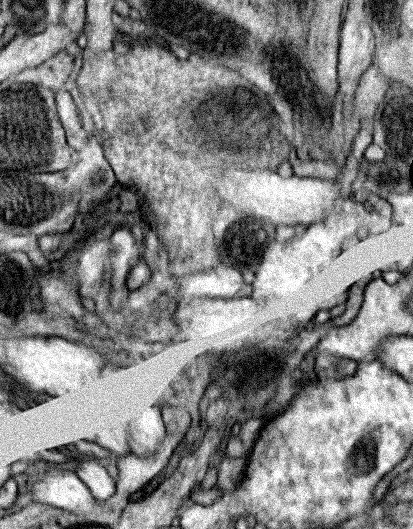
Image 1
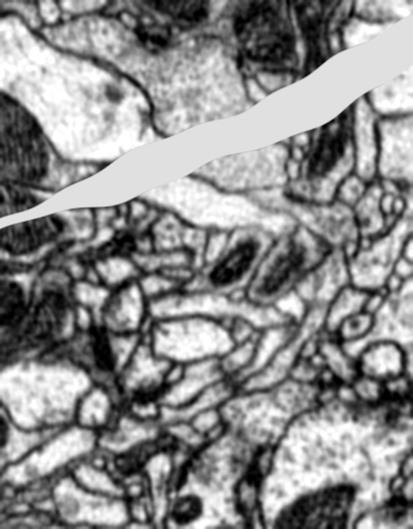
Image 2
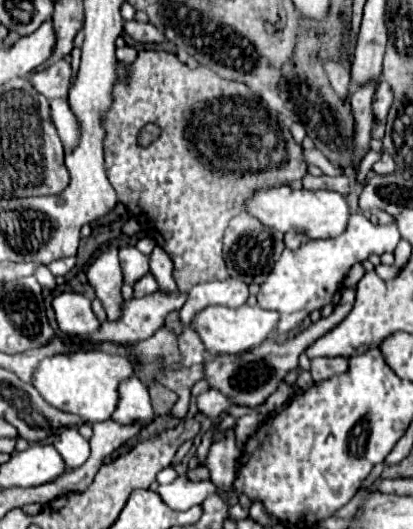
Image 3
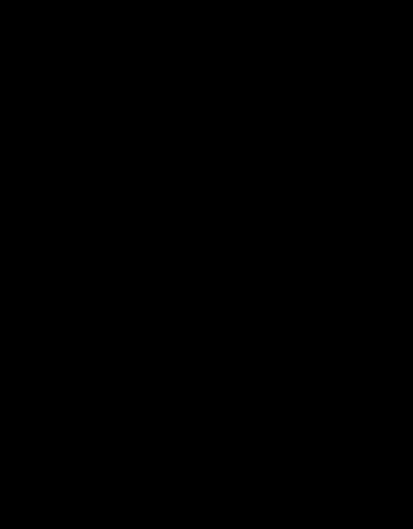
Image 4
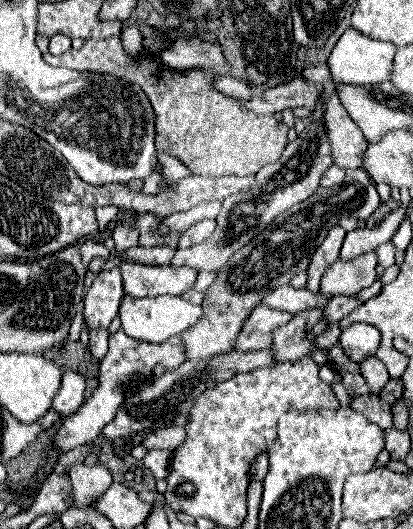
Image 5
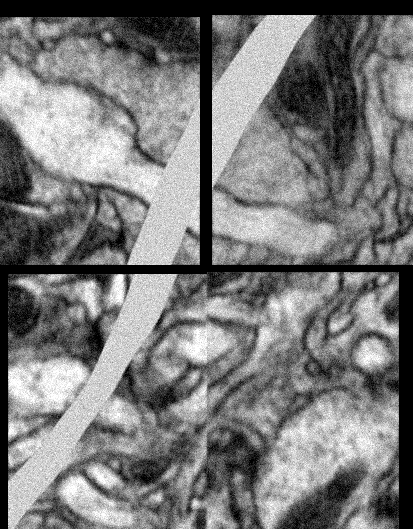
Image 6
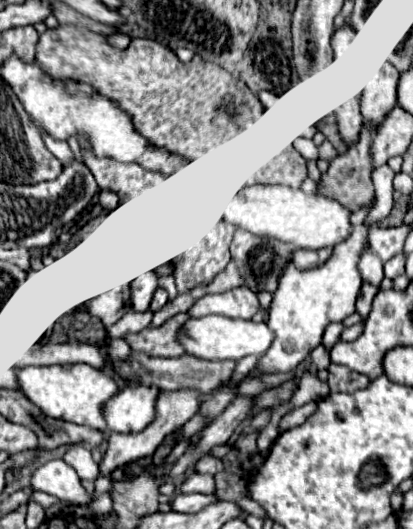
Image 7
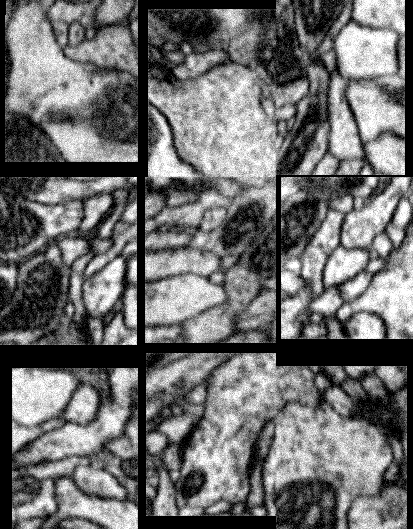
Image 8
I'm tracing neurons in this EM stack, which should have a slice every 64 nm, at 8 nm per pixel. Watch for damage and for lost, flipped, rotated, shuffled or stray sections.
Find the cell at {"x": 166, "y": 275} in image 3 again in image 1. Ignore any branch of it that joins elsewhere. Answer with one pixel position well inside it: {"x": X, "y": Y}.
{"x": 152, "y": 242}

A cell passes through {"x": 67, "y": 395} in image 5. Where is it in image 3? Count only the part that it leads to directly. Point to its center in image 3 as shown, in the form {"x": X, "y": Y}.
{"x": 135, "y": 406}

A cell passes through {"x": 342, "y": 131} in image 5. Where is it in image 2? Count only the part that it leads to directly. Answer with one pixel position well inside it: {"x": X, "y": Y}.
{"x": 365, "y": 138}

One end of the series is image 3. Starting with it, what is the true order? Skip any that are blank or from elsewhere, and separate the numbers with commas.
3, 1, 7, 6, 2, 8, 5

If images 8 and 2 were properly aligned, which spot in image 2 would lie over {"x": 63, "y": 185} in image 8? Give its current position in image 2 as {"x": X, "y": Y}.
{"x": 64, "y": 172}

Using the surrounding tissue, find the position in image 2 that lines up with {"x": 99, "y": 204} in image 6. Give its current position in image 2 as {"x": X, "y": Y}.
{"x": 130, "y": 215}

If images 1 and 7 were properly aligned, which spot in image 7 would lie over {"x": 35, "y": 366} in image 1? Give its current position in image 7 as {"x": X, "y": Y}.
{"x": 58, "y": 393}

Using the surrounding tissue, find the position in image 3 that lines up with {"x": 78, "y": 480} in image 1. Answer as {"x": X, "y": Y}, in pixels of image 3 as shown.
{"x": 57, "y": 453}

